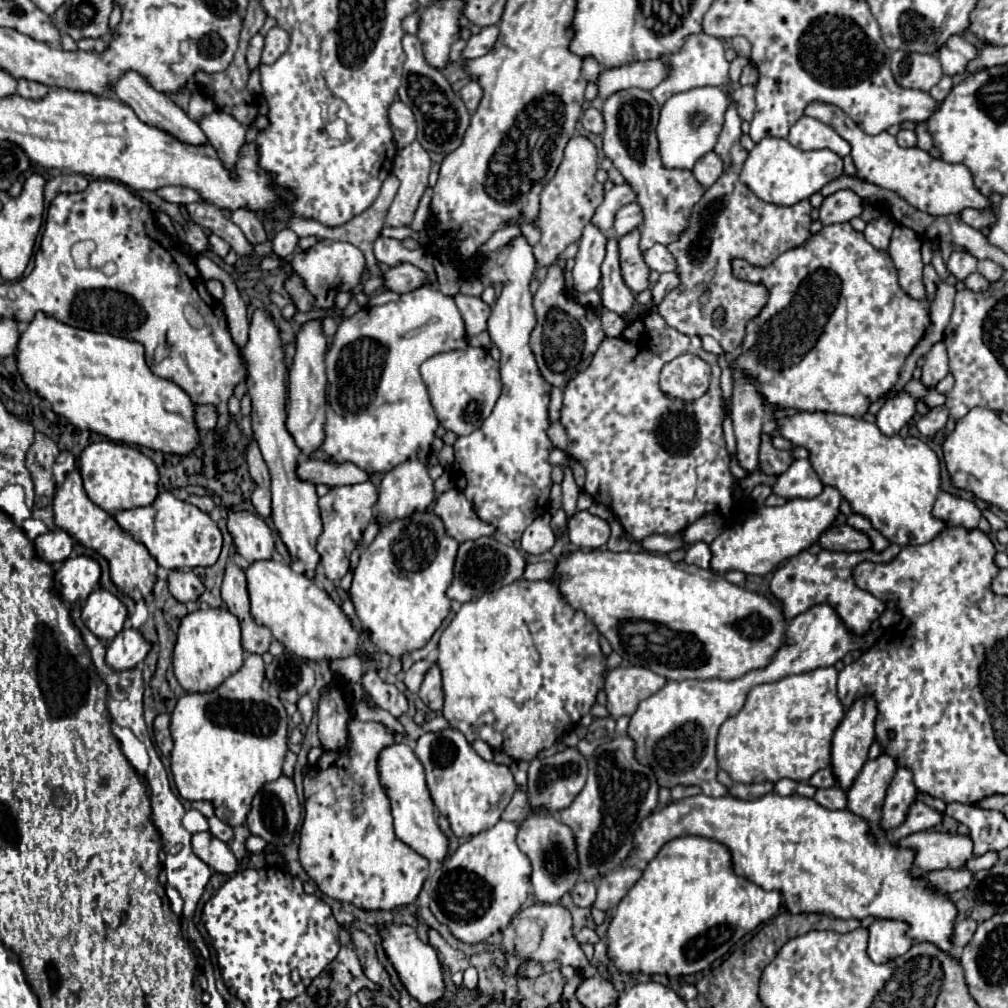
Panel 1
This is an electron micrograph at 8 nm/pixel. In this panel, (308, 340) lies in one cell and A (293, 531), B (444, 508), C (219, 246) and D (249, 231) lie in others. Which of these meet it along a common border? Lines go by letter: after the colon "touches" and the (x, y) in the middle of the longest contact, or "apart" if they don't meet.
A: touches (286, 419)
B: apart
C: apart
D: apart

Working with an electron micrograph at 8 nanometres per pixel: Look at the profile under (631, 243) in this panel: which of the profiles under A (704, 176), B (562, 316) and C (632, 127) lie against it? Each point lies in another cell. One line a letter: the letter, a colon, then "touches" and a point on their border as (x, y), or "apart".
A: apart
B: apart
C: touches (639, 241)

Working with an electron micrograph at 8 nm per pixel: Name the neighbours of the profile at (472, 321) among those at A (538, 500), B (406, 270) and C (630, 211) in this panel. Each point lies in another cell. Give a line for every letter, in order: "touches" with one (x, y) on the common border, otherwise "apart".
A: touches (488, 317)
B: apart
C: apart

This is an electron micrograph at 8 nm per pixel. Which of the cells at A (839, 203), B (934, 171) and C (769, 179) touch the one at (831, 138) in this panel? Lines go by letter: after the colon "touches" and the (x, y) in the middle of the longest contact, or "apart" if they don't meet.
A: apart
B: touches (833, 129)
C: touches (814, 149)

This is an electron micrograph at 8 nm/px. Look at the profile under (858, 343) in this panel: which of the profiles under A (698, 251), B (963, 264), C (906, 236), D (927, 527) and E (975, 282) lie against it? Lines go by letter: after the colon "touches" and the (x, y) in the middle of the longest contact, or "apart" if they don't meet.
A: touches (763, 306)
B: apart
C: touches (898, 278)
D: touches (832, 412)
E: apart

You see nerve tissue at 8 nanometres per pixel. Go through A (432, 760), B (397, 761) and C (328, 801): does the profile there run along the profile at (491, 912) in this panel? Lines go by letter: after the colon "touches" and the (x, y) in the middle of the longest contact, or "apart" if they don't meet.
A: touches (484, 829)
B: touches (442, 863)
C: touches (426, 879)

